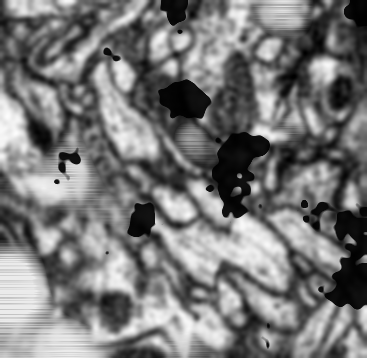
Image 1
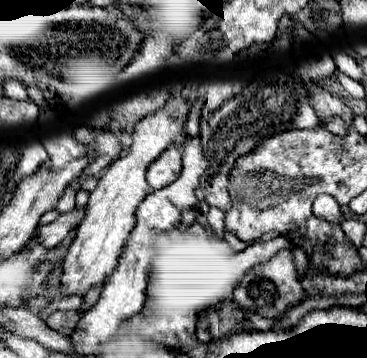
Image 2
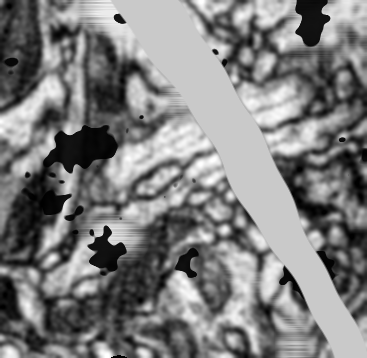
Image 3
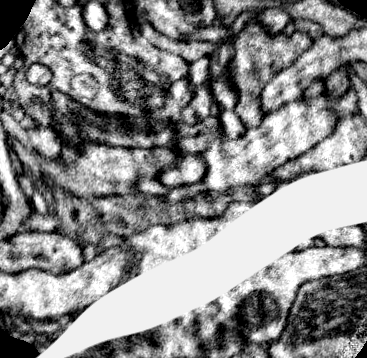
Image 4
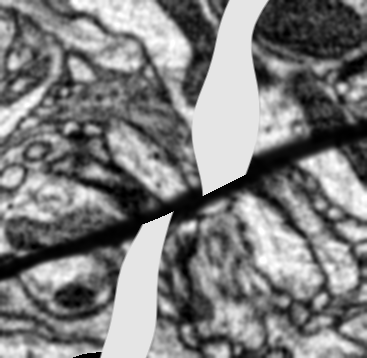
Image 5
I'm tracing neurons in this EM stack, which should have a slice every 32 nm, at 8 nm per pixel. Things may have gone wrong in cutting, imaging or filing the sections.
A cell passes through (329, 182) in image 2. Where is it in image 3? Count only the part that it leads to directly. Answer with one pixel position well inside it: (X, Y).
(216, 287)

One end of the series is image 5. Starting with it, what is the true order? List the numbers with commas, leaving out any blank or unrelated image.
5, 4, 1, 2, 3

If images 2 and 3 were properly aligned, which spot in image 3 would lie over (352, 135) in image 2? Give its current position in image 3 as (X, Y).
(158, 346)

